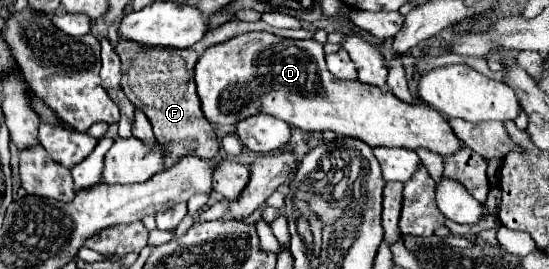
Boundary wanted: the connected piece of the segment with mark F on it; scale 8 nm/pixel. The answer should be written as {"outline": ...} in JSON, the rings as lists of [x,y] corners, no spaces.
{"outline":[[[120,41],[116,53],[122,61],[122,89],[126,97],[146,113],[156,139],[168,145],[166,167],[174,165],[184,155],[198,155],[204,159],[216,157],[218,139],[212,139],[216,137],[216,131],[202,113],[200,97],[194,85],[194,63],[198,55],[190,49],[154,49],[132,45],[130,41]]]}

